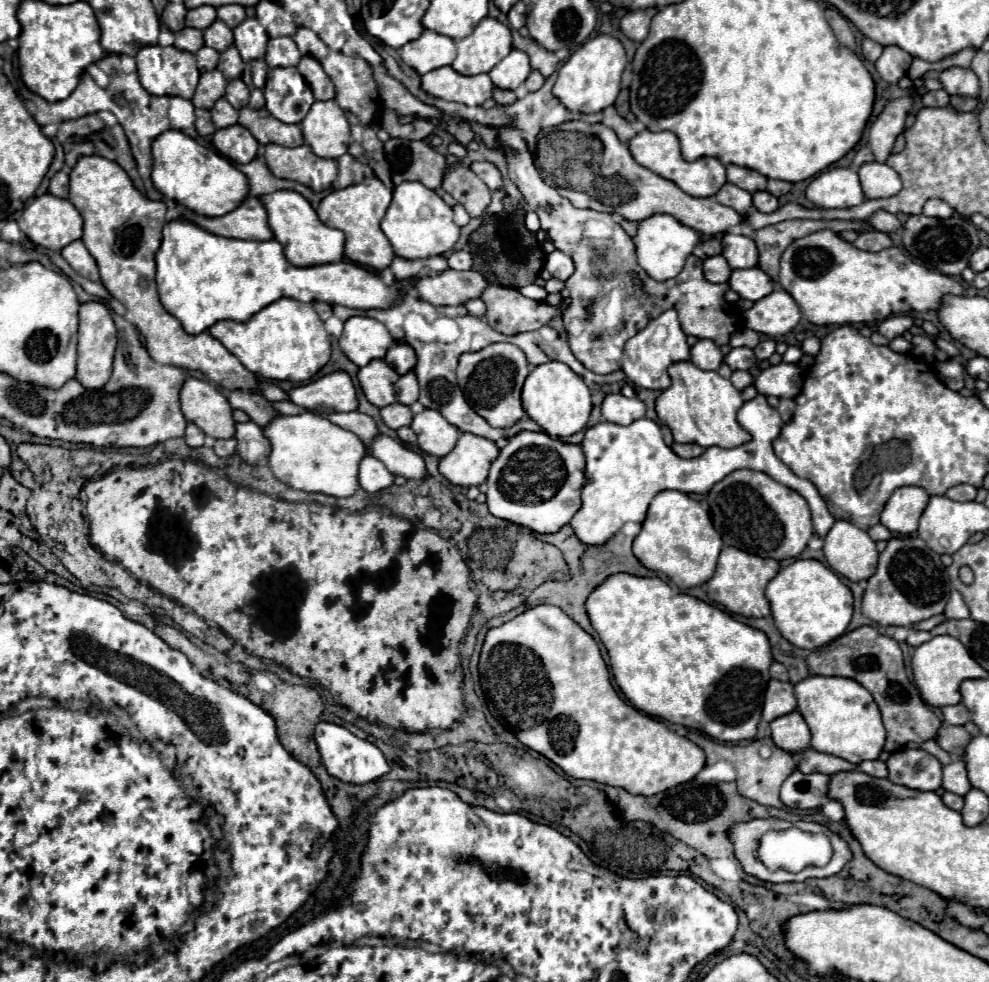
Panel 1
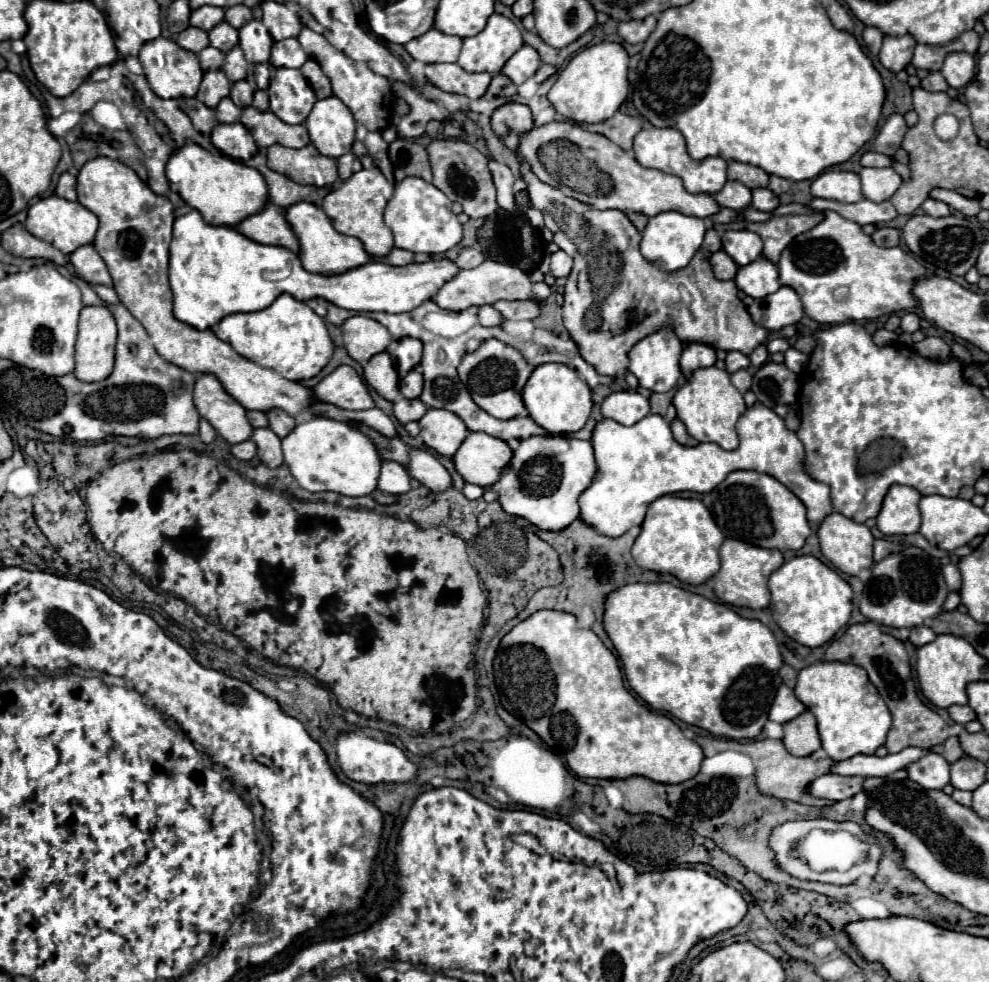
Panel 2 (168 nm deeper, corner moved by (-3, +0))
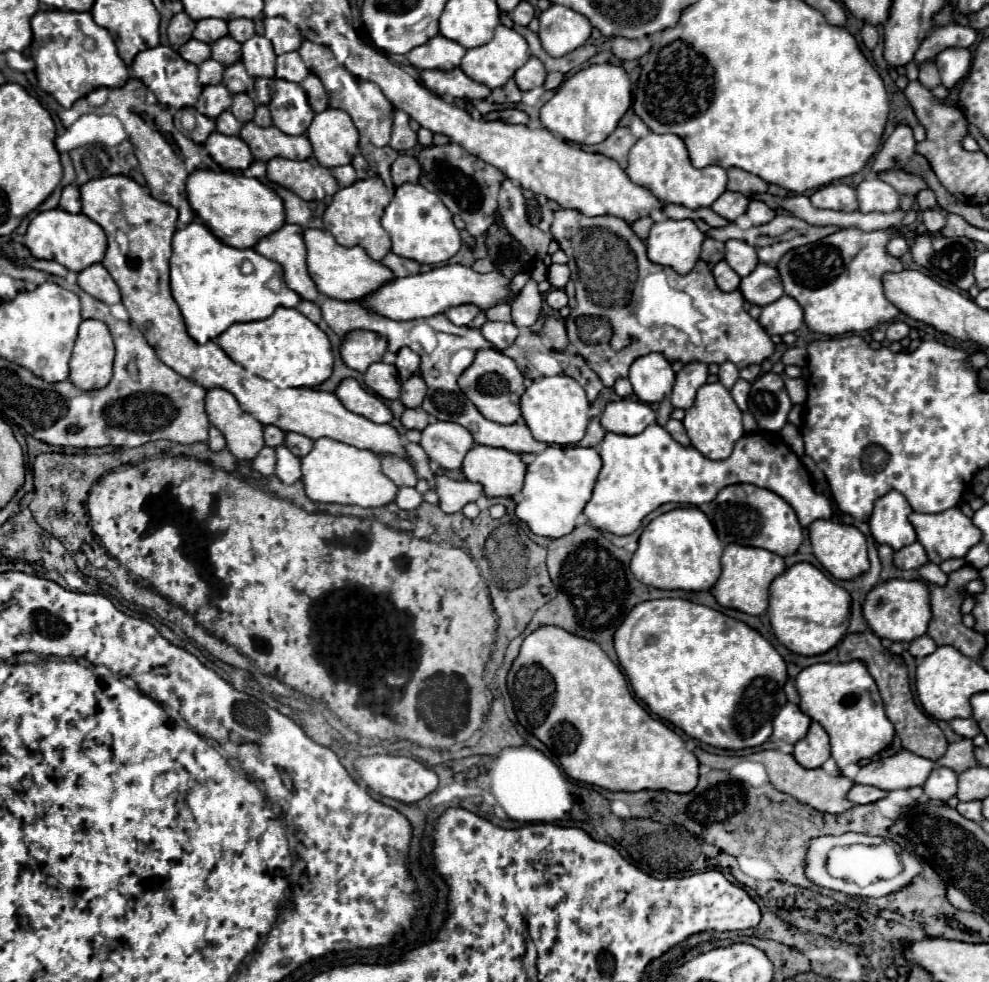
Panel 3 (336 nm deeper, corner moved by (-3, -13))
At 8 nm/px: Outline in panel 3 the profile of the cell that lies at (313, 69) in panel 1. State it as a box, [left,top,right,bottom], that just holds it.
[301,73,329,113]

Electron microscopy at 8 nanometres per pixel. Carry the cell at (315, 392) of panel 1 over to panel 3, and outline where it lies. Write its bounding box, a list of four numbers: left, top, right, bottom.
[335,379,393,423]

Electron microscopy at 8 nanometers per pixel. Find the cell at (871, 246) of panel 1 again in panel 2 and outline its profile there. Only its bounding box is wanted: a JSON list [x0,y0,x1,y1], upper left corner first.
[871,226,899,248]

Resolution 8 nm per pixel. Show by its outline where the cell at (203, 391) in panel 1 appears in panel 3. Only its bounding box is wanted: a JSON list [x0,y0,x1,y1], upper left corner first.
[205,387,265,461]

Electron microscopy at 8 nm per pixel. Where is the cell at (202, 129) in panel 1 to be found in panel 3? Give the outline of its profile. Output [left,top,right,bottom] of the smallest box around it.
[179,107,215,143]

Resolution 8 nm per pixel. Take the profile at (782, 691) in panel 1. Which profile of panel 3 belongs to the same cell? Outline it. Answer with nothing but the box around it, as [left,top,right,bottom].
[773,703,811,743]

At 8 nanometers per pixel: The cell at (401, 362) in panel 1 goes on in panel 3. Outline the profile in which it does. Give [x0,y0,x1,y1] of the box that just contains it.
[395,347,419,381]

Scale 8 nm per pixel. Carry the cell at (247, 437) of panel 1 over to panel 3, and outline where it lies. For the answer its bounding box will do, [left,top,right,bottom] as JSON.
[275,445,299,483]

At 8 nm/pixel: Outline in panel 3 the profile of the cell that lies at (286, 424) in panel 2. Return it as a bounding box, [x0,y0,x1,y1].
[285,433,313,457]

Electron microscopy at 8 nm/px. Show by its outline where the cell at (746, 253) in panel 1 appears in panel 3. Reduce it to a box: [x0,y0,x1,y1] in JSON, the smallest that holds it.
[725,239,759,277]

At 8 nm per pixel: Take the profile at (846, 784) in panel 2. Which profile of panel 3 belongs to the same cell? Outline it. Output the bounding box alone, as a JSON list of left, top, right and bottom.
[847,785,887,805]

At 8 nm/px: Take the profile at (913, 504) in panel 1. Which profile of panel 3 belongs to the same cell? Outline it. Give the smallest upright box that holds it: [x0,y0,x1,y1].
[869,491,917,551]

